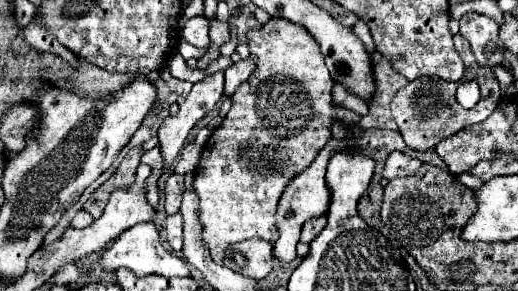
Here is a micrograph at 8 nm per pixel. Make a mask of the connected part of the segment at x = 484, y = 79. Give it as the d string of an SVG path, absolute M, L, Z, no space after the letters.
M461 34L454 36L454 46L458 52L461 52L461 58L465 62L465 76L471 76L479 84L481 100L477 102L475 108L467 110L455 98L455 90L461 86L461 82L447 82L447 80L439 80L439 78L431 78L431 76L421 76L417 80L407 82L407 86L403 86L391 100L391 114L399 126L399 132L405 140L405 144L413 150L425 152L425 150L433 148L439 140L451 136L453 132L459 132L461 128L487 120L493 114L493 110L497 108L497 104L501 102L501 88L493 76L491 67L481 68L475 62L470 44L467 44L467 40Z

